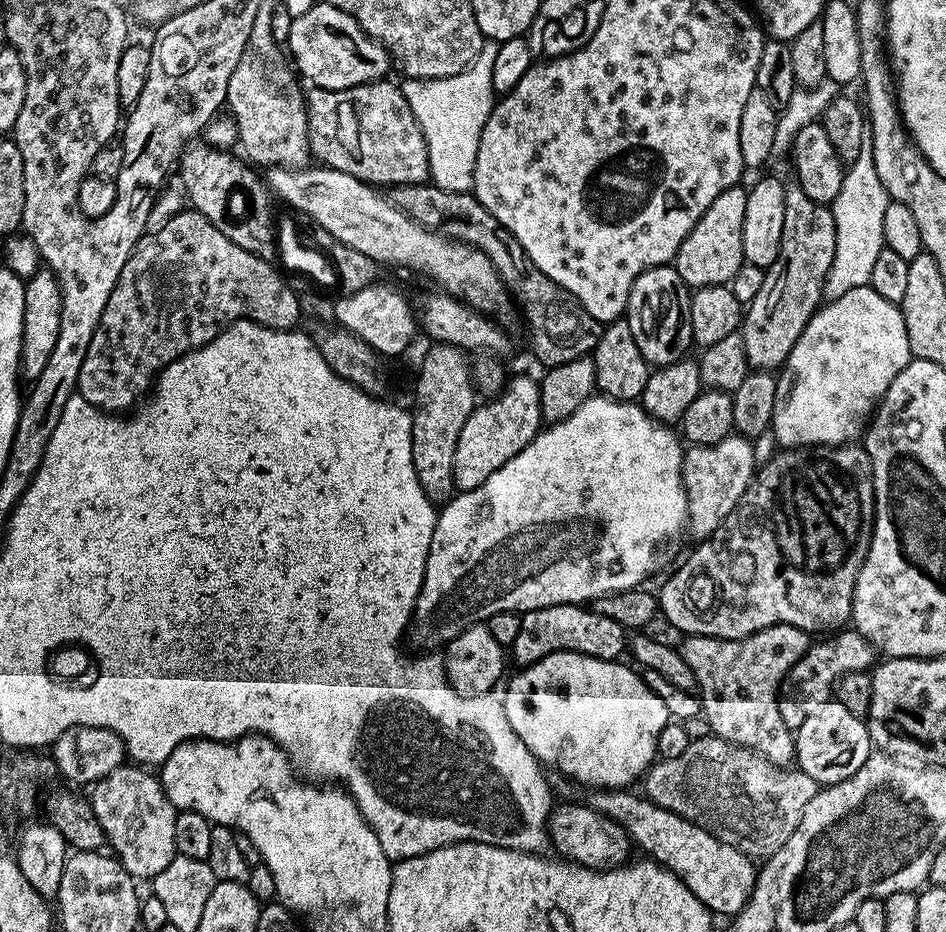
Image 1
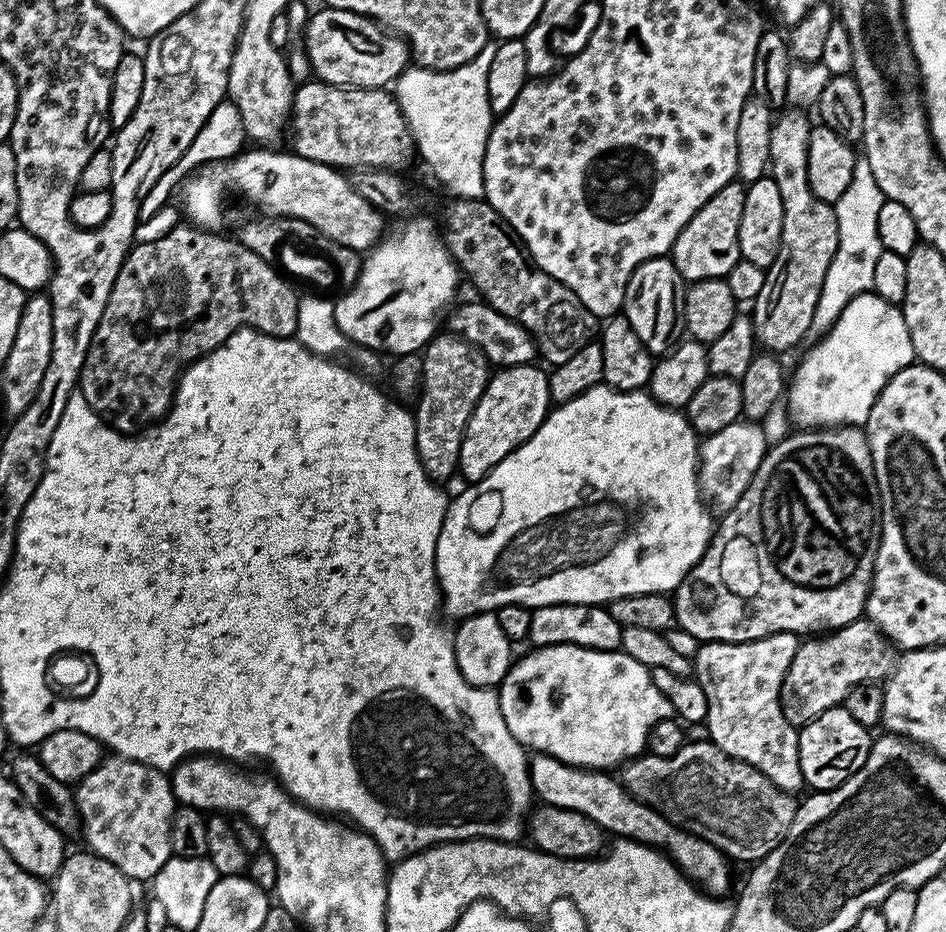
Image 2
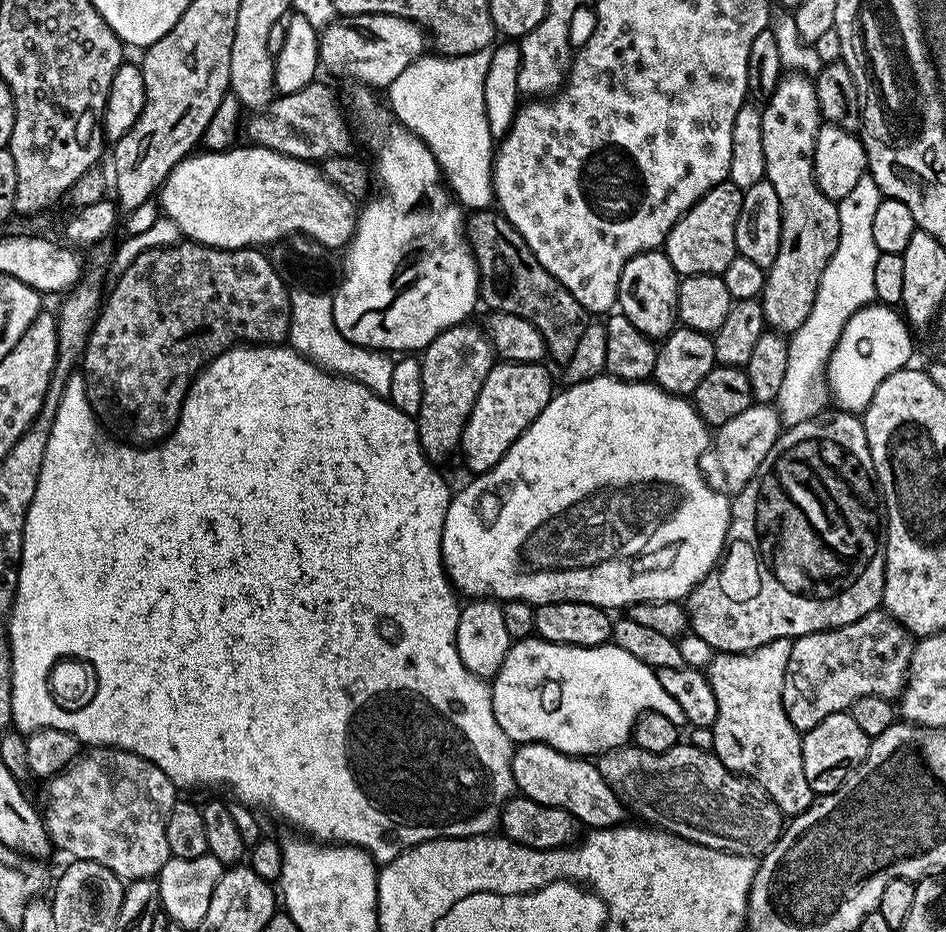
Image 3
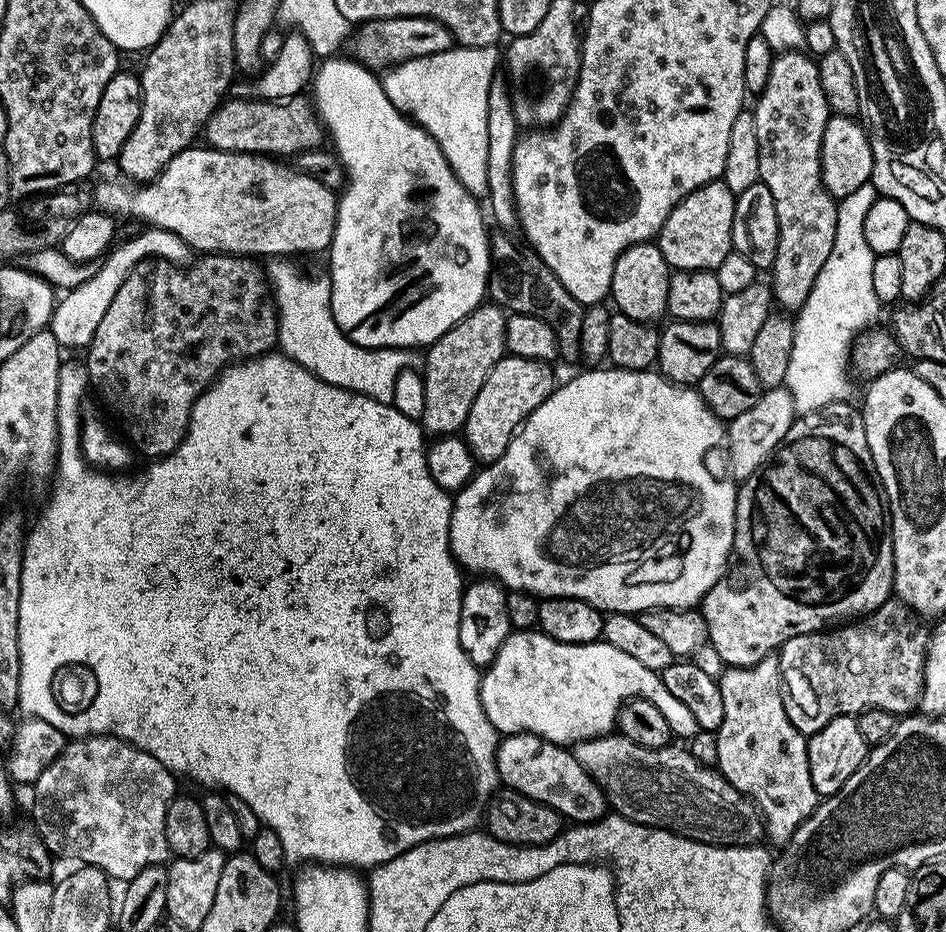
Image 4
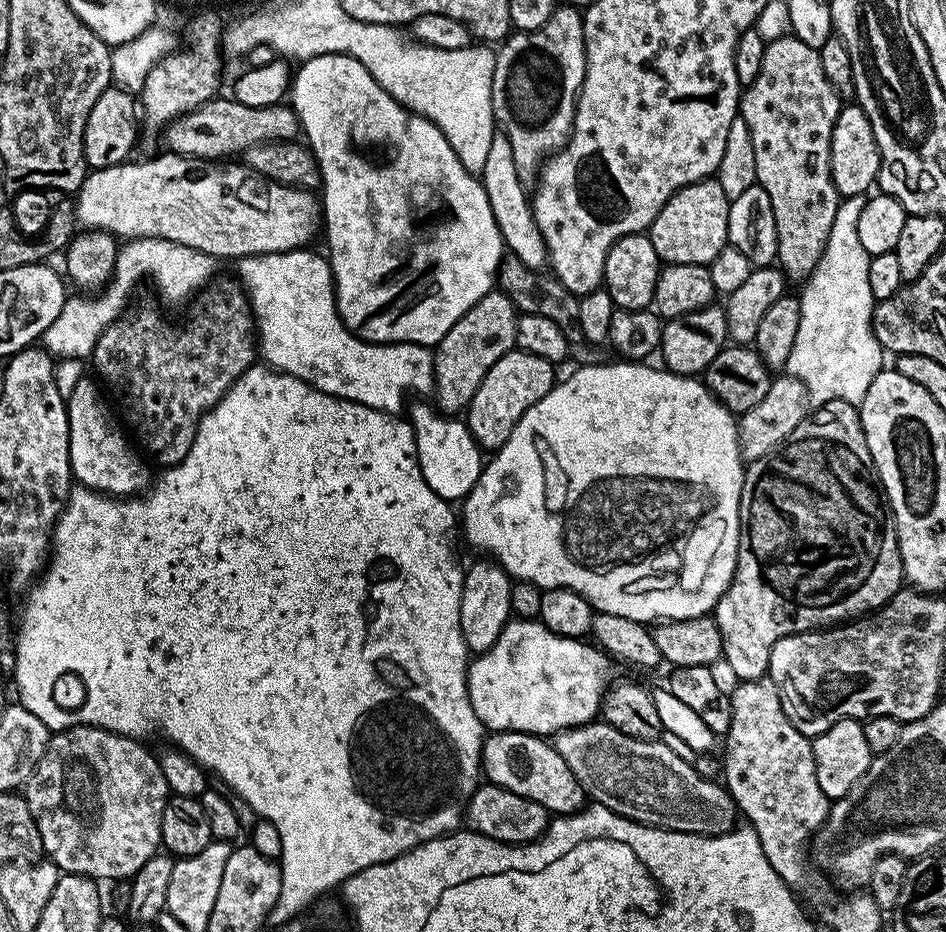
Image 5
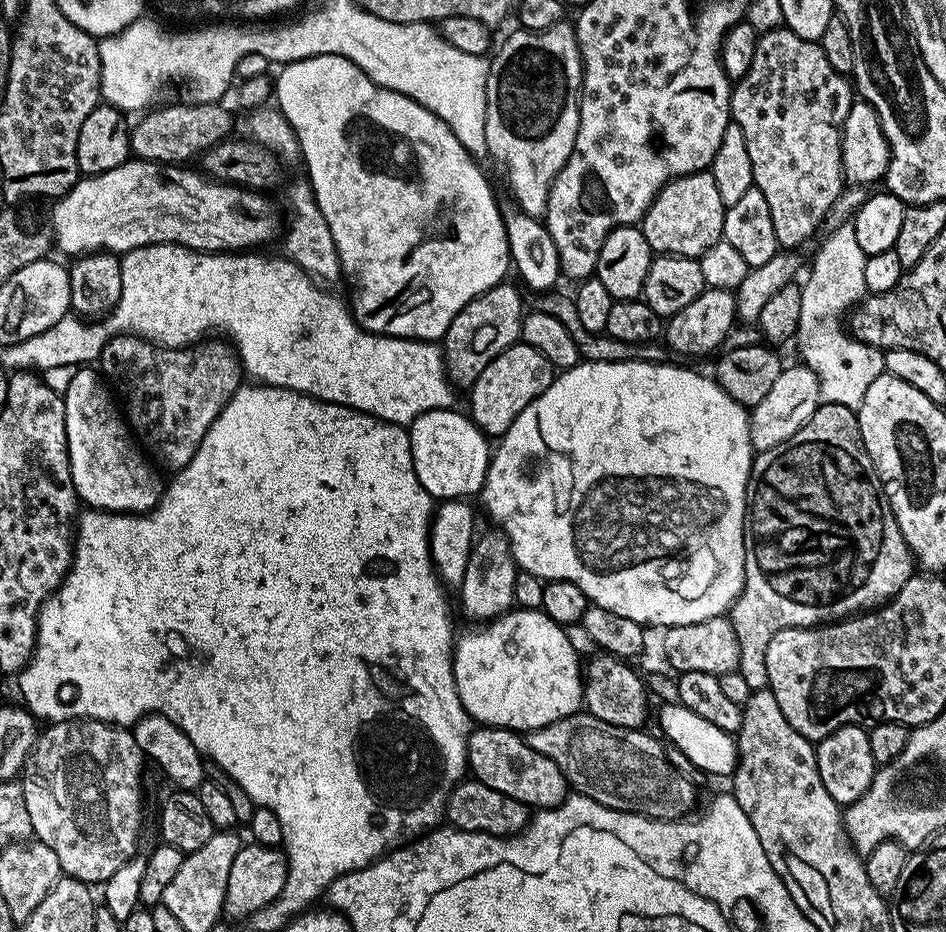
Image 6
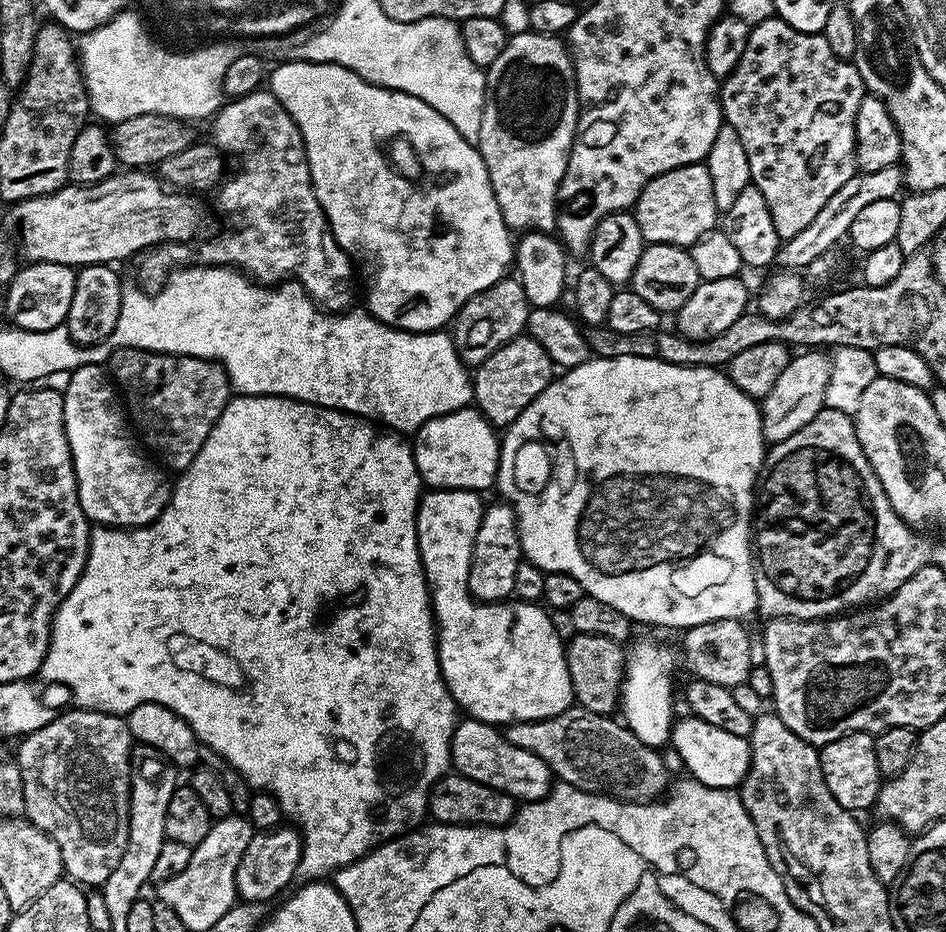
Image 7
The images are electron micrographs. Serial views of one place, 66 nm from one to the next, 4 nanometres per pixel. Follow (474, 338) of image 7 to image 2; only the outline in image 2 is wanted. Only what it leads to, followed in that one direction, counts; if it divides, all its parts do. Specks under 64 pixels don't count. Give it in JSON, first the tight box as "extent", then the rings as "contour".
{"extent":[414,334,490,482],"contour":[[[451,334],[433,336],[422,349],[422,359],[418,399],[414,407],[416,453],[428,477],[445,482],[457,475],[464,431],[470,422],[470,414],[474,414],[474,406],[478,406],[478,398],[482,398],[482,390],[488,385],[490,365],[473,344]]]}

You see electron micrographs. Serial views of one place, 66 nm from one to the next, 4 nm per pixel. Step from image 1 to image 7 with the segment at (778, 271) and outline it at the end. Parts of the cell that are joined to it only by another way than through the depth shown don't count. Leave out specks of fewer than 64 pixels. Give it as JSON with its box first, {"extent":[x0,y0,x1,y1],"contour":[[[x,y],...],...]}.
{"extent":[720,14,866,241],"contour":[[[773,14],[768,20],[763,20],[757,24],[751,25],[748,29],[748,41],[746,50],[742,50],[742,58],[738,66],[729,76],[723,77],[720,84],[720,110],[722,113],[723,123],[734,126],[738,133],[738,139],[742,141],[742,147],[746,149],[746,158],[750,162],[750,174],[752,175],[751,183],[758,190],[762,190],[762,198],[766,198],[766,206],[770,206],[770,218],[774,218],[774,230],[778,230],[781,241],[794,238],[794,234],[799,234],[801,230],[806,230],[810,222],[814,222],[818,210],[826,206],[826,202],[840,189],[850,182],[850,178],[856,175],[858,169],[856,166],[856,119],[858,118],[858,106],[866,94],[862,74],[858,74],[855,63],[852,60],[843,60],[830,50],[830,42],[818,32],[803,32],[794,30],[779,16]]]}

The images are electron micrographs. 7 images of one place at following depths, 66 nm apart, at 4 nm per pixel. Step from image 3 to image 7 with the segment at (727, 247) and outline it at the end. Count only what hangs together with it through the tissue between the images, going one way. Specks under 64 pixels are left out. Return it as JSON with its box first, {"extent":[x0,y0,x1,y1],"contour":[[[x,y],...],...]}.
{"extent":[634,163,718,249],"contour":[[[707,163],[687,164],[666,174],[658,174],[638,194],[634,205],[638,230],[648,244],[673,244],[691,249],[718,224],[718,213],[714,202],[714,182],[710,182]]]}

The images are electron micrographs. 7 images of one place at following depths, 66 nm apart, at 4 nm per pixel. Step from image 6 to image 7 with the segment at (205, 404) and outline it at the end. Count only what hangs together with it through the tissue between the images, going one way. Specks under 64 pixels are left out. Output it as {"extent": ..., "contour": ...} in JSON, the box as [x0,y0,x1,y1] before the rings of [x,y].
{"extent":[106,348,234,470],"contour":[[[117,348],[109,355],[106,368],[143,447],[165,469],[183,470],[198,458],[202,442],[206,442],[234,392],[223,366],[197,356],[168,356],[165,352],[147,352],[141,348]]]}

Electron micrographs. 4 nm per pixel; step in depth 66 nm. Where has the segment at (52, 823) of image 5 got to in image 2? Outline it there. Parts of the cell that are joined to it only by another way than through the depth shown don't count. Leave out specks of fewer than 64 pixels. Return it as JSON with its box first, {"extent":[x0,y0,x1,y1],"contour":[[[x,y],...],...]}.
{"extent":[74,754,178,881],"contour":[[[108,754],[75,785],[74,799],[87,851],[118,866],[129,881],[151,881],[173,856],[170,822],[178,801],[165,773],[142,762]]]}

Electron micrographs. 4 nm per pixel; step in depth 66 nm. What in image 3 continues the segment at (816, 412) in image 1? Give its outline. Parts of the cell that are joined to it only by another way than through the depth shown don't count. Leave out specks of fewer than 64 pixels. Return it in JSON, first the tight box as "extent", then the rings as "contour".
{"extent":[827,302,912,413],"contour":[[[873,302],[854,313],[841,332],[827,367],[828,390],[833,401],[843,411],[863,413],[874,398],[874,390],[890,374],[909,367],[912,356],[912,336],[909,325],[895,307]]]}

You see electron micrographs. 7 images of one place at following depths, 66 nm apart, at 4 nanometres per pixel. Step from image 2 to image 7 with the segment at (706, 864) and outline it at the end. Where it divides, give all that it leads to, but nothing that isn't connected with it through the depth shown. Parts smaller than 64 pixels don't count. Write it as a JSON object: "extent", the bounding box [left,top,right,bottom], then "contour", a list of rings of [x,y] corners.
{"extent":[451,718,554,802],"contour":[[[471,718],[461,719],[454,730],[451,767],[459,775],[482,782],[482,786],[494,786],[494,790],[502,790],[518,802],[541,800],[554,783],[550,766],[538,754],[530,754],[530,750],[521,750],[514,742],[505,740],[497,725]]]}

